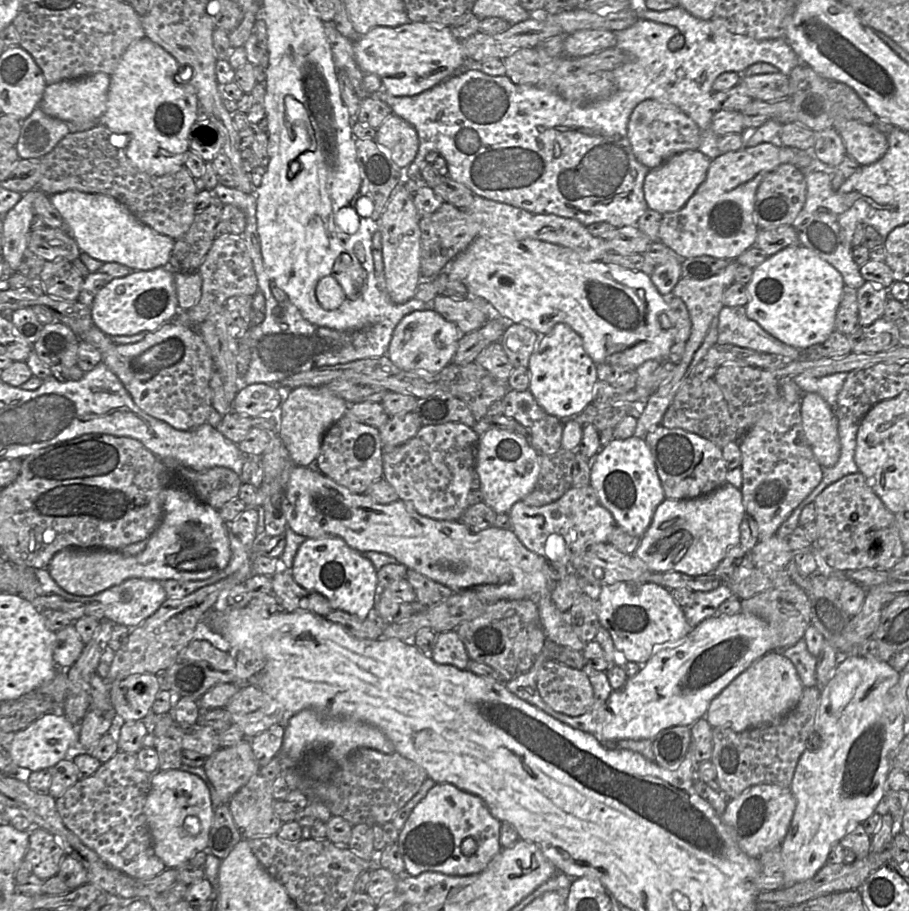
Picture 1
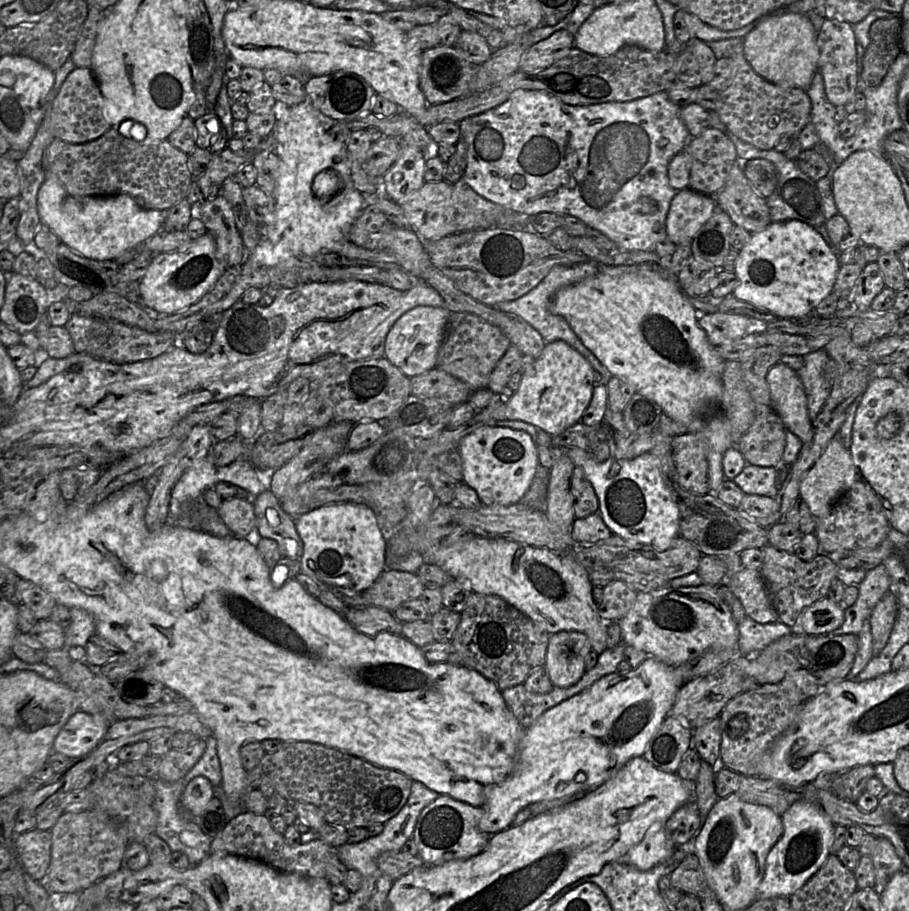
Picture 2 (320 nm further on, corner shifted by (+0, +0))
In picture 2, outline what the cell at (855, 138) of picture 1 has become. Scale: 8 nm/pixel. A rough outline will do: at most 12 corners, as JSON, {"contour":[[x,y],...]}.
{"contour":[[824,19],[817,71],[844,106],[857,91],[853,25]]}

